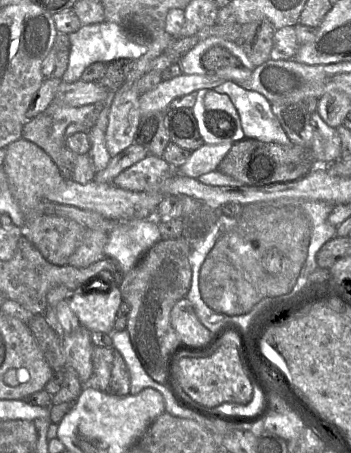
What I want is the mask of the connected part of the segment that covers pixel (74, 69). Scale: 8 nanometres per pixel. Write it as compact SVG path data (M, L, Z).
M103 21L99 24L82 25L82 27L69 35L71 43L68 67L61 77L62 82L73 83L81 79L83 71L95 62L106 64L118 59L137 60L148 51L147 45L132 41L126 33L126 27Z

